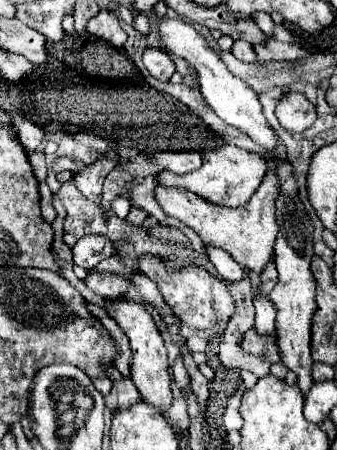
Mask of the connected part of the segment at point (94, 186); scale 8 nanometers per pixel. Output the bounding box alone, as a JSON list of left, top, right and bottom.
[75,153,119,205]

